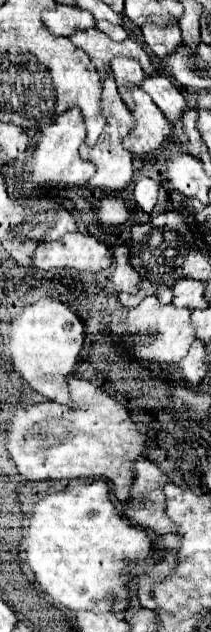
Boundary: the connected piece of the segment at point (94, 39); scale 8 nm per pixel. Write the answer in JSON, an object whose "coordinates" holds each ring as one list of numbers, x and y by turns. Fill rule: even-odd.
{"coordinates":[[93,28,93,30,77,30,69,36,69,40,73,40,73,44,91,58,91,62,98,72,103,72,107,64,111,62,111,58,117,54,137,58,147,74,155,72,153,64,149,62,147,52,133,38,127,38,123,42,113,42,107,34]]}

